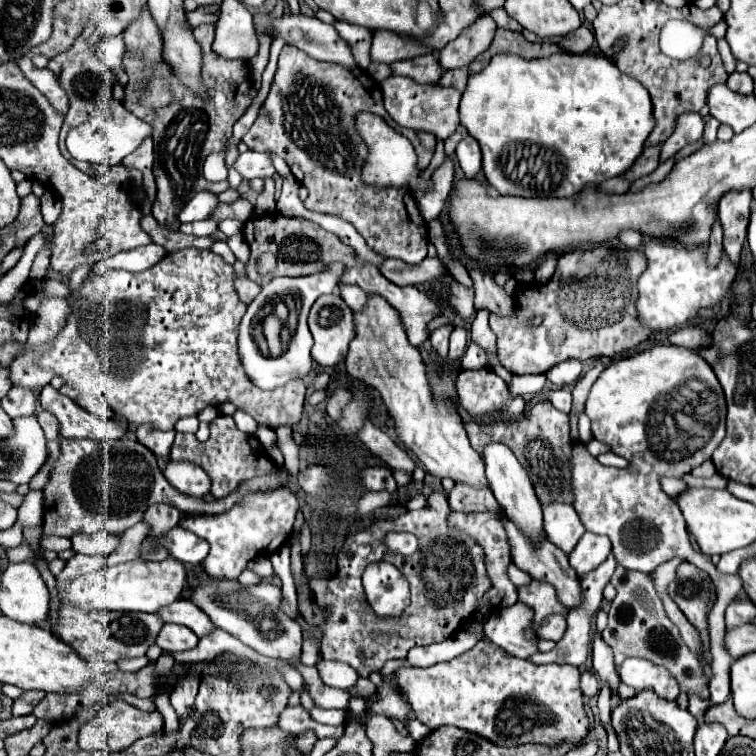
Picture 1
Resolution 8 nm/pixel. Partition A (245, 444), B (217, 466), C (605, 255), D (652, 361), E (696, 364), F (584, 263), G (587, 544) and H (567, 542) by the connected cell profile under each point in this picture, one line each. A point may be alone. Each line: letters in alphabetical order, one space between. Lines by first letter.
A B
C F
D E
G
H

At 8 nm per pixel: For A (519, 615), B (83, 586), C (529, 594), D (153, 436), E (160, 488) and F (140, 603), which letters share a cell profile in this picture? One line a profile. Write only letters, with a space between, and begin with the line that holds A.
A
B F
C
D
E

